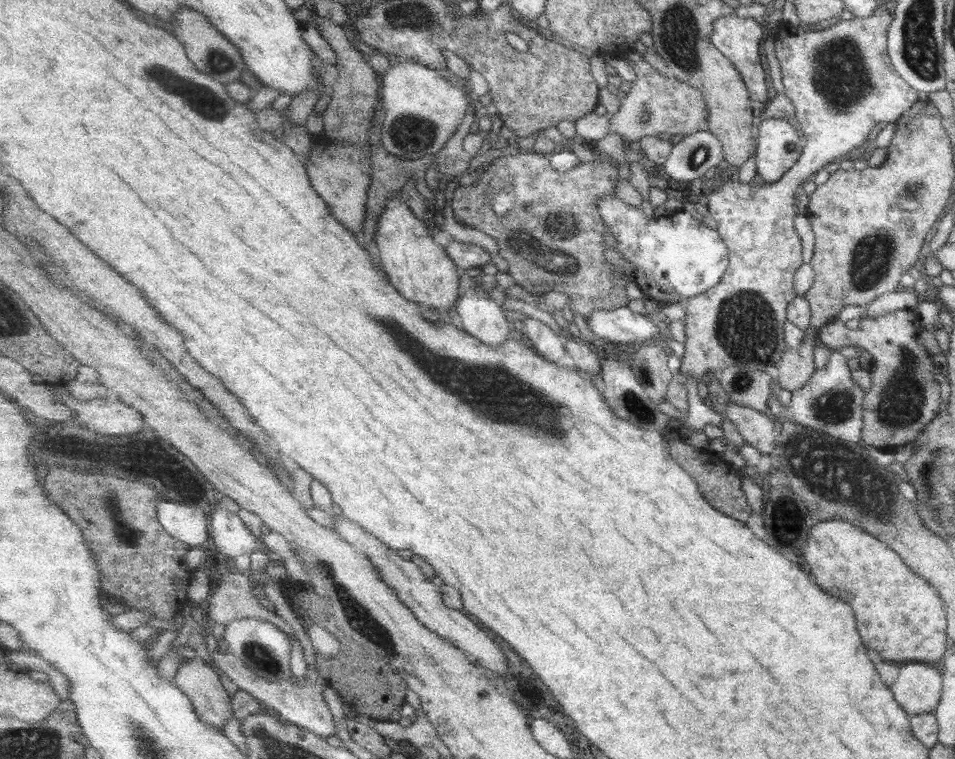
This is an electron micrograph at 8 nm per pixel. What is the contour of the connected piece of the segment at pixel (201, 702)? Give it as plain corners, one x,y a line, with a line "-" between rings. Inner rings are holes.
200,657
182,664
174,679
176,685
191,697
203,721
216,728
226,728
234,716
232,698
222,684
220,674

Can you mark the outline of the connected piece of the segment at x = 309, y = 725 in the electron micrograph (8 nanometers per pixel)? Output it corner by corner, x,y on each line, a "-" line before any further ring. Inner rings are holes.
296,624
294,630
298,634
298,636
295,636
295,639
300,642
306,664
308,665
306,679
283,680
280,683
271,682
258,675
258,672
252,670
252,668
249,668
242,658
234,655
230,650
227,650
227,654
221,654
219,653
220,648
218,648
216,654
212,654
212,658
214,658
217,667
235,684
244,691
251,693
265,708
277,713
282,719
298,724
302,728
311,730
322,737
334,736
336,735
336,730
338,730
336,728
337,720
329,702
326,700
325,692
329,682
327,678
324,678
321,668
318,666
321,659
314,656
314,646
312,646
312,640
306,636
304,626

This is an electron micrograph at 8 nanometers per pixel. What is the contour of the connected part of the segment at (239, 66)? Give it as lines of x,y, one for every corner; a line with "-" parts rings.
181,8
177,22
174,22
175,34
186,47
189,57
200,72
209,74
224,83
238,81
242,72
248,68
241,50
214,23
195,8

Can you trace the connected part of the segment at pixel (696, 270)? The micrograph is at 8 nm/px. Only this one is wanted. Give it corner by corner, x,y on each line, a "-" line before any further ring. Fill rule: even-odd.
606,196
600,202
599,211
619,241
617,250
636,266
639,288
653,302
685,306
692,297
716,287
728,269
728,247
719,232
704,225
690,212
680,210
667,216
660,210
650,220
638,202
626,204
617,196

